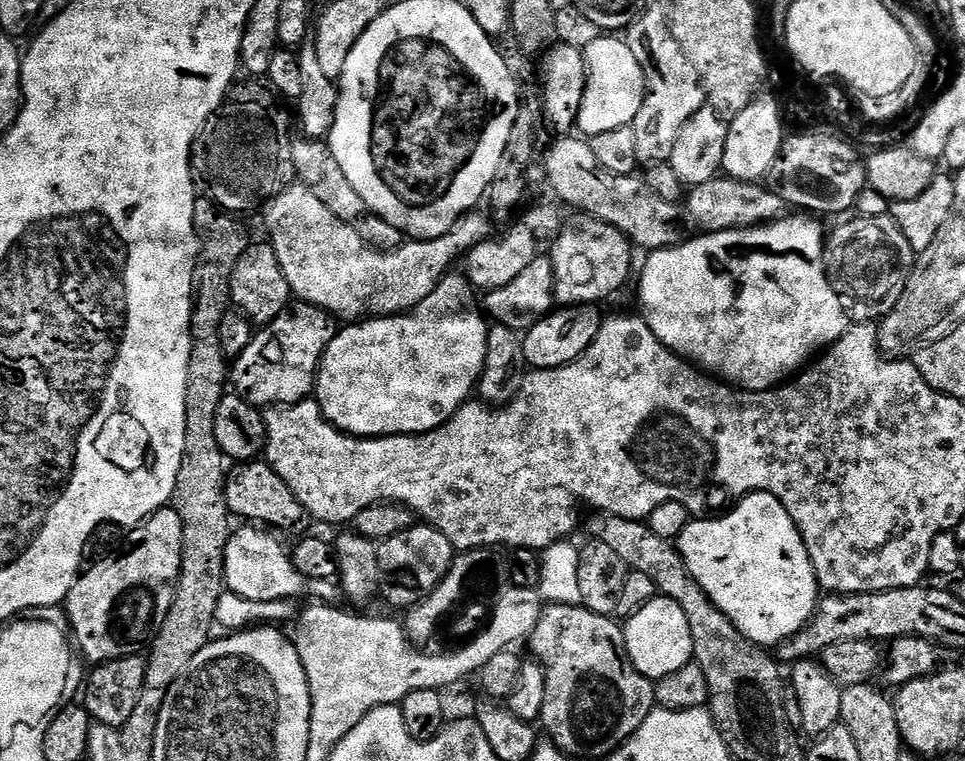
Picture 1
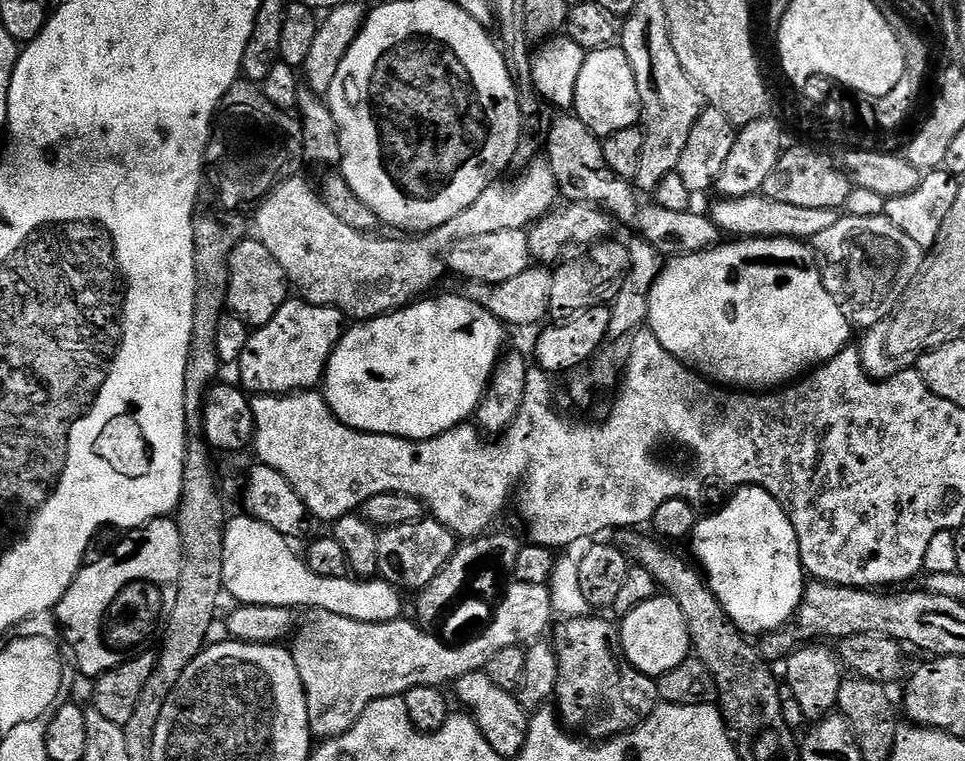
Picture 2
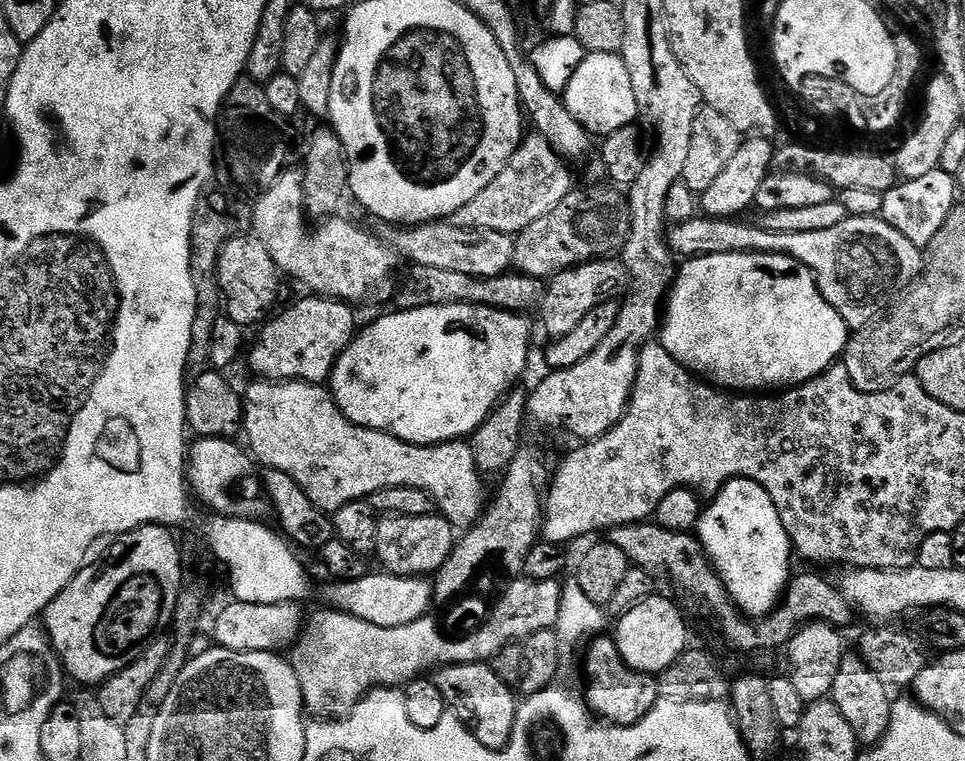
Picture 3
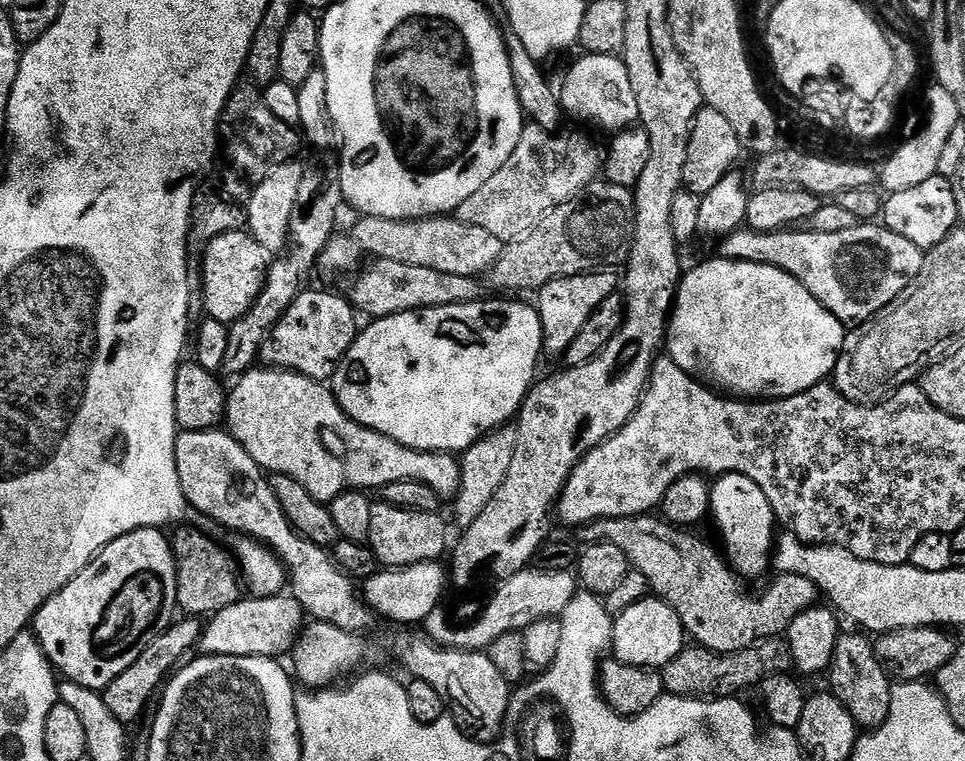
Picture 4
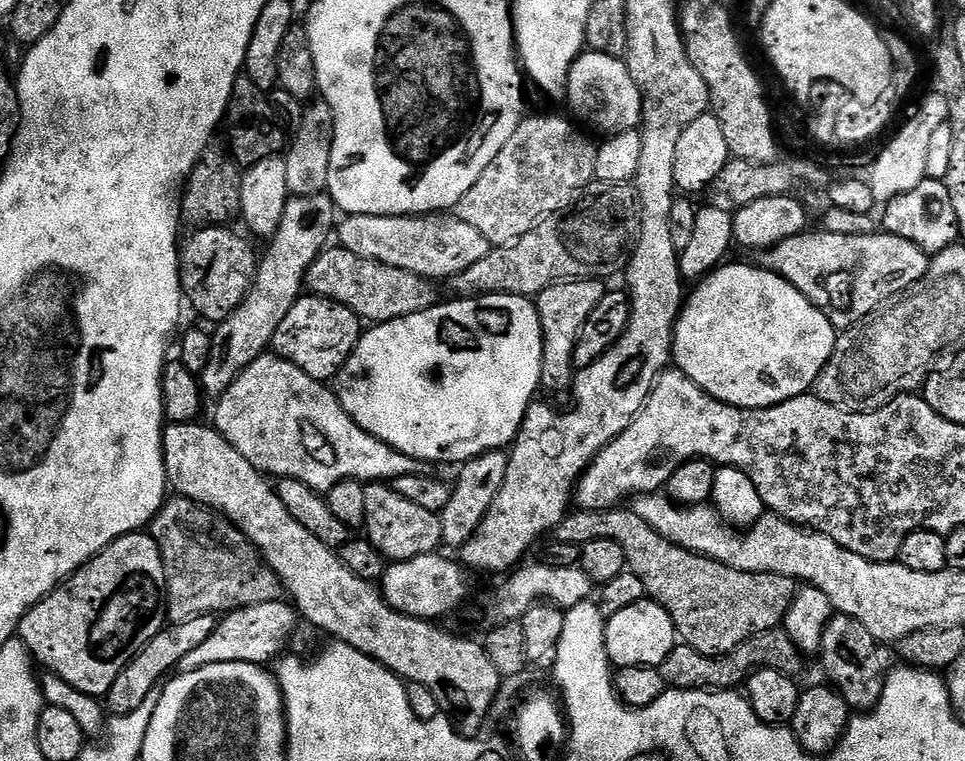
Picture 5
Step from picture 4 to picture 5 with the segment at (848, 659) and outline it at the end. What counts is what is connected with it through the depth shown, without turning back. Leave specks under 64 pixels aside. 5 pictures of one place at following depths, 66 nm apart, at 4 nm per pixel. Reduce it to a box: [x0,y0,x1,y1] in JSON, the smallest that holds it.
[818,615,894,713]

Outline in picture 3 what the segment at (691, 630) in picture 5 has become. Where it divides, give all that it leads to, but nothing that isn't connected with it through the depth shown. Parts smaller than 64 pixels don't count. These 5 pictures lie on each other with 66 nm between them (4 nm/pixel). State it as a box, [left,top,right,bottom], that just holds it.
[606,522,854,652]

